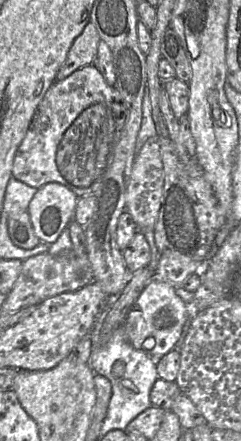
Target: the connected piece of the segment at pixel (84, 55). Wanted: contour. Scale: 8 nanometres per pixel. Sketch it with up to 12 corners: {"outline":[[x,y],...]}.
{"outline":[[89,22],[73,41],[56,75],[64,80],[91,65],[97,55],[98,31]]}

